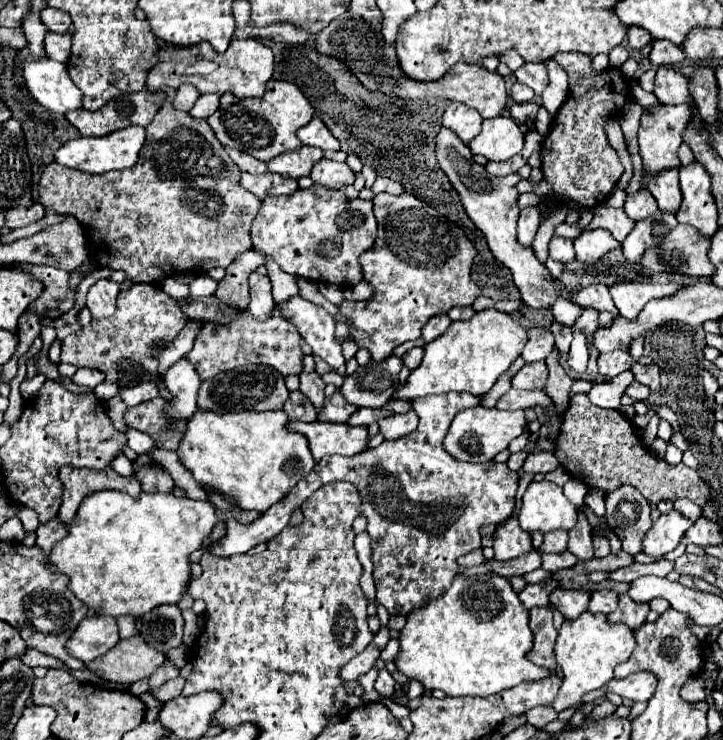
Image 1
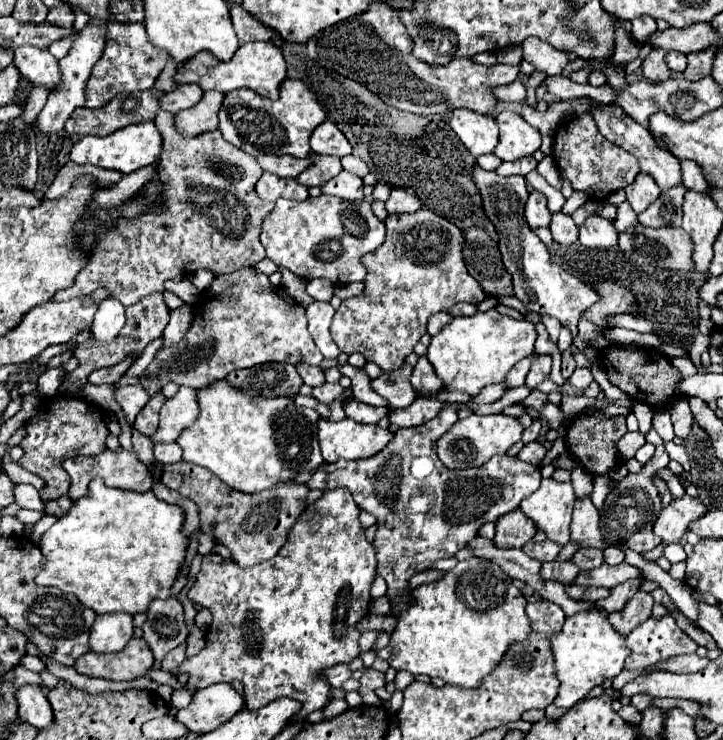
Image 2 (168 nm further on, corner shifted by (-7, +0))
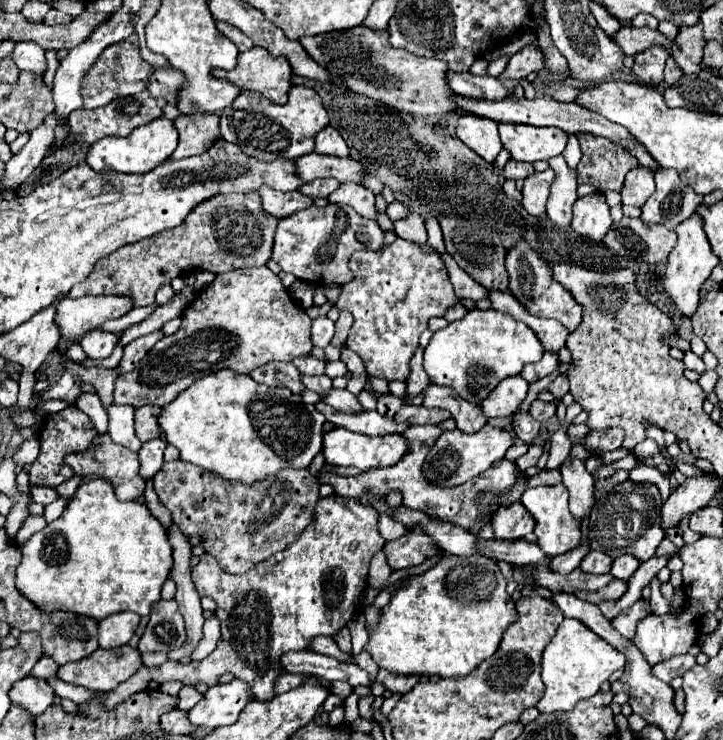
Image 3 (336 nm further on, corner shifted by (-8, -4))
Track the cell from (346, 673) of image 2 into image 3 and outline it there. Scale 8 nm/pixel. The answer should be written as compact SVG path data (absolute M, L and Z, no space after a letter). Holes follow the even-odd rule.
M279 674L275 682L275 694L283 694L287 690L297 688L303 682L303 678L305 676L299 676L299 674Z

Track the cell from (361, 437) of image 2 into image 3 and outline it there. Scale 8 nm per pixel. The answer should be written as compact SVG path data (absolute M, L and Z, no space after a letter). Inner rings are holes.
M335 428L331 432L323 434L323 454L329 464L335 466L355 466L359 470L371 470L371 468L387 468L397 464L403 454L407 452L407 440L403 434L391 434L391 436L365 436L357 434L345 428Z

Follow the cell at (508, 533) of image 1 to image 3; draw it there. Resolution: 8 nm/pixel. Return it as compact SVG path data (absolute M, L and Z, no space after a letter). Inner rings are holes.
M515 502L511 506L497 508L491 518L491 526L495 530L497 540L517 540L517 538L523 538L525 534L533 532L535 520L523 508L521 502Z

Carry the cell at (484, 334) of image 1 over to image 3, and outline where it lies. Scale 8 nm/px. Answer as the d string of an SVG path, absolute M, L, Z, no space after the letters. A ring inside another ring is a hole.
M489 308L469 310L461 320L437 330L425 348L423 366L433 384L449 386L467 402L481 404L503 378L519 374L525 364L537 362L541 356L543 346L529 326Z

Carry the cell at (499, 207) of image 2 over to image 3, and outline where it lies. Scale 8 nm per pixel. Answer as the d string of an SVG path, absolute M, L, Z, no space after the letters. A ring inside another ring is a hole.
M519 242L513 250L507 252L505 266L509 272L509 290L529 310L529 314L539 316L539 318L559 320L569 332L573 332L579 326L581 306L573 300L569 290L565 290L561 284L553 282L547 262L537 252L533 252L527 242Z

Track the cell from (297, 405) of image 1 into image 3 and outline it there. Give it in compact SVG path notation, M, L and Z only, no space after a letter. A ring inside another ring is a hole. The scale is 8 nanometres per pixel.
M325 402L315 404L315 408L325 414L325 418L335 424L335 426L343 426L343 428L351 428L353 432L361 432L361 434L369 434L369 436L385 436L385 434L397 434L397 432L405 432L409 426L407 424L397 424L393 418L383 418L379 412L369 412L363 410L359 414L345 414L345 412L337 412L335 408L327 406Z

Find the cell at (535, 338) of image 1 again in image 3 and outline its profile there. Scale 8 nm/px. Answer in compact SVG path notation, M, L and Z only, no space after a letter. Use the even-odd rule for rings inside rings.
M517 374L517 378L505 378L489 398L481 402L481 410L485 418L497 418L497 416L513 416L521 402L527 396L527 380Z

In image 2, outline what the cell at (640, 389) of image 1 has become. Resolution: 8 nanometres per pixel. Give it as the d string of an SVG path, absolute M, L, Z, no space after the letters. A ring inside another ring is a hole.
M634 400L634 406L632 406L632 412L638 416L638 422L640 422L640 432L646 434L650 430L650 424L652 424L652 410L648 404L644 402L636 402Z

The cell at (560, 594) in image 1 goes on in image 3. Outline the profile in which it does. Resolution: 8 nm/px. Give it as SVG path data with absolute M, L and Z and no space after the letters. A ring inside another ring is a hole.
M611 580L607 586L595 590L595 592L587 592L587 590L577 590L575 596L585 600L585 602L591 602L591 604L599 604L603 600L619 600L623 594L627 592L627 582L623 580Z

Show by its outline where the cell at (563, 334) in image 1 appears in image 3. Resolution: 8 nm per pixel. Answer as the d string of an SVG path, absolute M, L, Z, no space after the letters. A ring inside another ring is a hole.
M559 374L551 384L549 384L549 388L547 388L557 400L561 400L567 392L569 392L569 380L565 378L565 374Z

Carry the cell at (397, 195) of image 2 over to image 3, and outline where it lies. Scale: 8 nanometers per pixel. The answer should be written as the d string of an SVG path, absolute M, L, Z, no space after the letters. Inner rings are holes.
M411 212L405 220L397 220L395 222L395 234L411 244L419 244L423 246L427 242L427 230L423 224L423 218L415 212Z

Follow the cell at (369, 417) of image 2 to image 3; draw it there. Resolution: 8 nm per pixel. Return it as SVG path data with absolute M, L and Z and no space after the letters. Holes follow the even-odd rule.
M331 388L329 392L325 392L323 396L323 402L333 406L335 410L341 410L341 412L361 412L361 404L357 402L357 398L349 392L349 390L337 390L337 388Z

